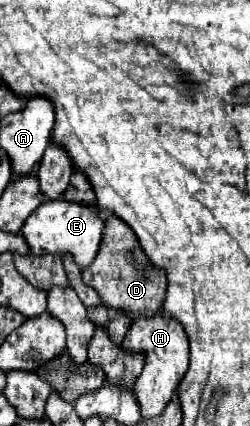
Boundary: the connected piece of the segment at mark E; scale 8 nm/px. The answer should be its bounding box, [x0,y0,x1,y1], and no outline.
[21,198,103,268]

